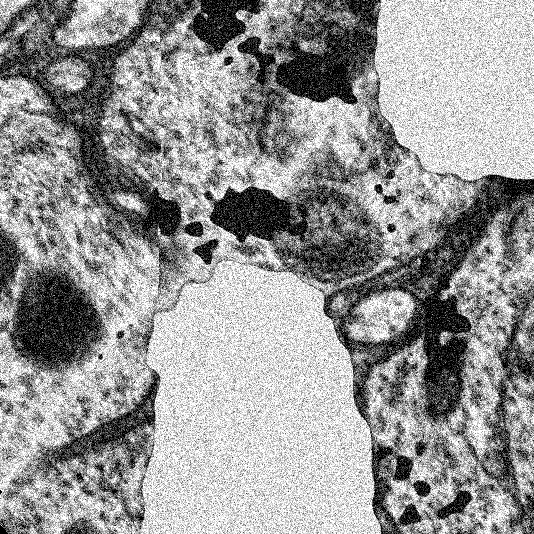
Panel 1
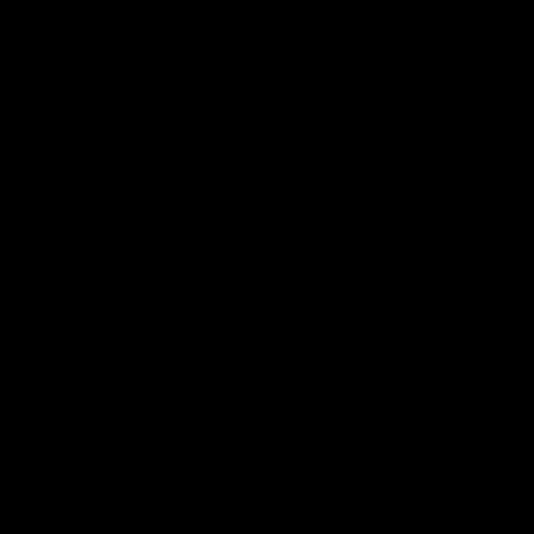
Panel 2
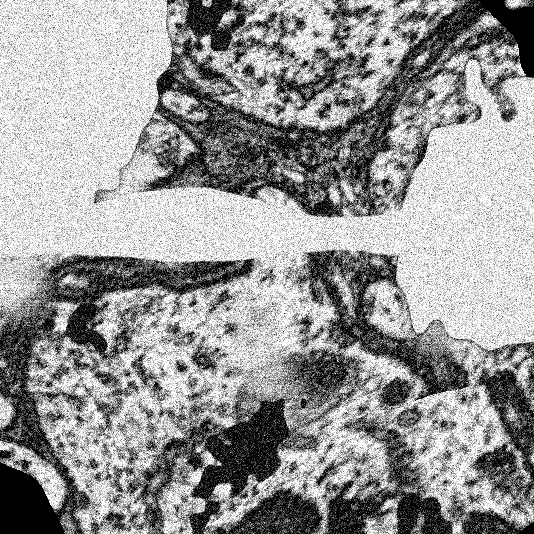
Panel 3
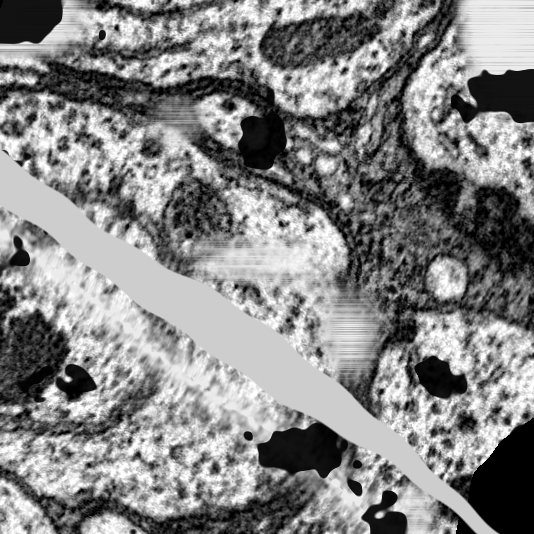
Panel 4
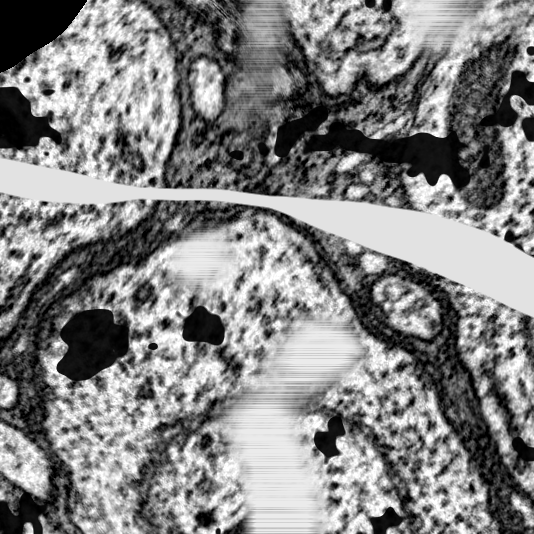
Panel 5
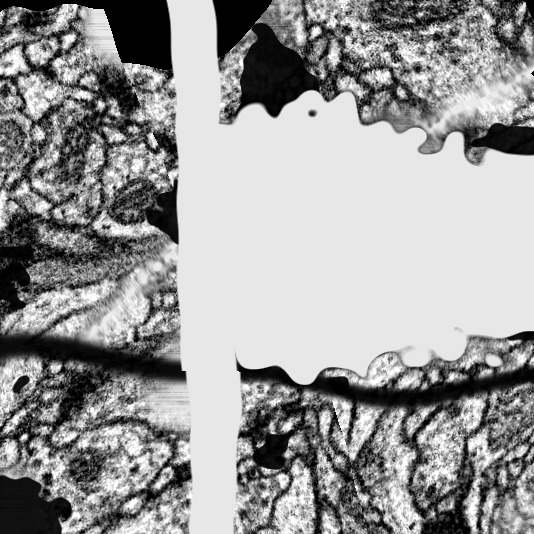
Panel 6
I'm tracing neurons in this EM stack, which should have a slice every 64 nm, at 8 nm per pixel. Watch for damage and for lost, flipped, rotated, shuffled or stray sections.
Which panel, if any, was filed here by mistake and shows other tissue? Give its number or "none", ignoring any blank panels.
6

